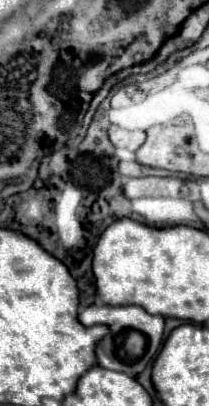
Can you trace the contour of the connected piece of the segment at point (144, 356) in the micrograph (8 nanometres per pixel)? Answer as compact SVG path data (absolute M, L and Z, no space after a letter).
M91 304L85 310L79 312L77 318L83 326L99 324L105 322L109 326L109 334L97 344L95 356L97 364L115 370L115 372L125 372L129 376L137 376L145 366L155 358L161 340L163 340L163 324L165 320L161 316L153 316L145 312L141 306L107 306L107 304Z

